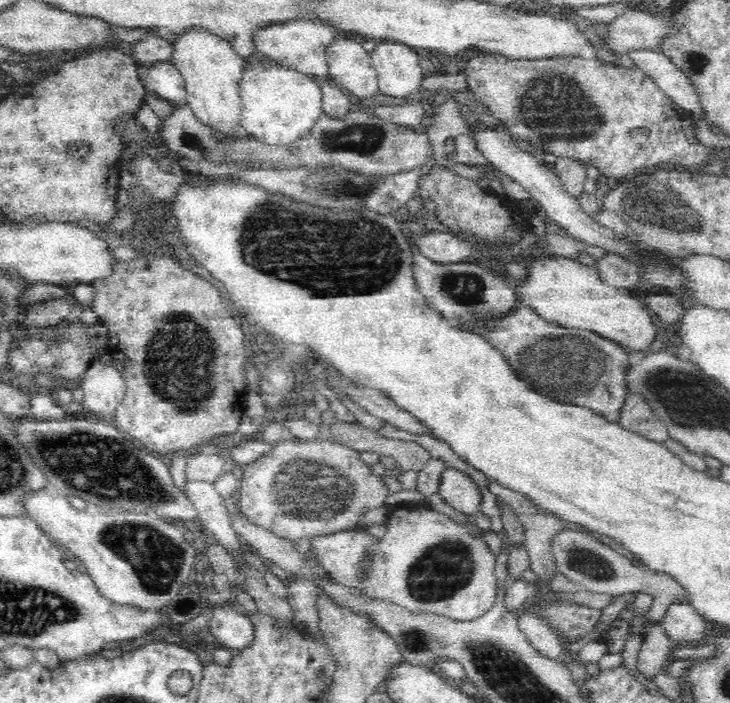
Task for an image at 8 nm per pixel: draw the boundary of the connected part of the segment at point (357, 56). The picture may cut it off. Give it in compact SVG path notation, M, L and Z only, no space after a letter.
M334 38L333 44L328 46L327 52L327 63L329 64L329 74L328 78L334 83L339 85L346 93L352 93L356 98L372 98L379 92L379 82L377 79L376 71L372 67L370 54L362 48L361 42L356 42L356 40L348 38Z

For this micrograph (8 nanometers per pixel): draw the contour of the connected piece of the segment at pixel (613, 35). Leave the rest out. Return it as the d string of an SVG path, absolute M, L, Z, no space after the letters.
M634 9L618 14L605 25L608 34L604 38L604 48L621 56L629 55L632 50L659 51L660 40L670 32L670 21L666 17Z

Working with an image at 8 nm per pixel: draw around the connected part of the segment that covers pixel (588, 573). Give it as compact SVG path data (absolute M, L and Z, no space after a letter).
M568 524L561 532L552 536L550 551L556 561L556 570L566 575L568 580L577 584L581 589L589 592L611 595L612 597L625 593L646 593L654 598L654 607L645 614L650 621L662 622L666 611L671 604L691 604L690 593L669 574L650 571L640 565L634 566L626 556L618 554L598 542L594 536L590 536L584 529Z

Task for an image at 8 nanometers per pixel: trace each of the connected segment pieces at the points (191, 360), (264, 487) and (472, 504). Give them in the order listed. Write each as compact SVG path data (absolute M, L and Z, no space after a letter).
M146 252L136 256L130 262L118 261L112 276L108 276L104 280L93 281L91 284L96 292L90 308L108 329L109 341L107 342L107 350L124 364L122 376L126 380L127 390L125 391L122 404L114 412L114 426L118 430L125 432L139 446L157 454L166 454L169 451L178 450L188 451L207 441L225 441L233 433L238 432L237 428L245 412L245 400L248 394L245 366L251 360L246 358L247 353L244 352L244 340L246 338L244 330L240 326L243 320L242 318L240 318L239 322L234 320L234 312L236 310L231 310L222 303L222 296L219 290L208 280L204 280L204 278L201 278L197 274L185 270L178 261L169 256L151 256Z
M324 434L312 440L290 441L280 440L268 454L262 454L239 468L240 486L237 489L237 504L239 514L256 526L274 532L278 538L298 541L303 537L330 535L357 529L360 518L370 509L387 506L388 488L384 476L395 476L401 482L402 488L416 489L416 474L414 470L386 471L378 476L372 473L371 466L360 459L357 450L336 441L324 441Z
M447 466L440 472L438 498L444 498L446 504L458 512L475 515L483 496L470 475Z

